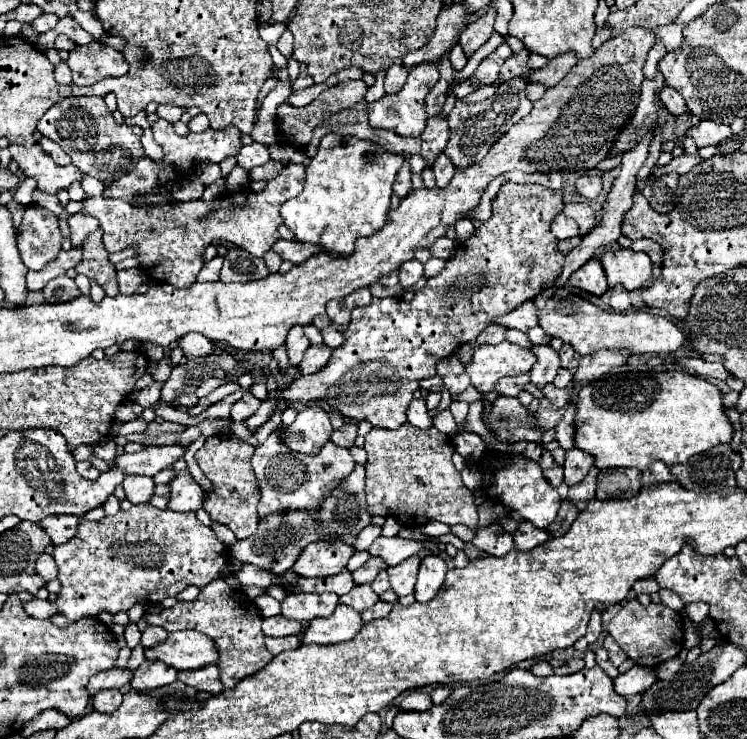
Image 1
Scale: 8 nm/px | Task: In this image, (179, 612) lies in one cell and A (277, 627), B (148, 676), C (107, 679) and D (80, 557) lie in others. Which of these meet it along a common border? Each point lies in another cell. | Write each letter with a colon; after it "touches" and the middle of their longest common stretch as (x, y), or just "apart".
A: touches (262, 628)
B: apart
C: apart
D: touches (210, 582)

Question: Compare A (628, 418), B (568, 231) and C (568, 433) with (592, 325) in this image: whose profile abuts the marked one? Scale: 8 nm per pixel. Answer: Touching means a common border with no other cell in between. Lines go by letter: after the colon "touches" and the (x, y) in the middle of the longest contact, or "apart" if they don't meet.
A: apart
B: apart
C: apart

